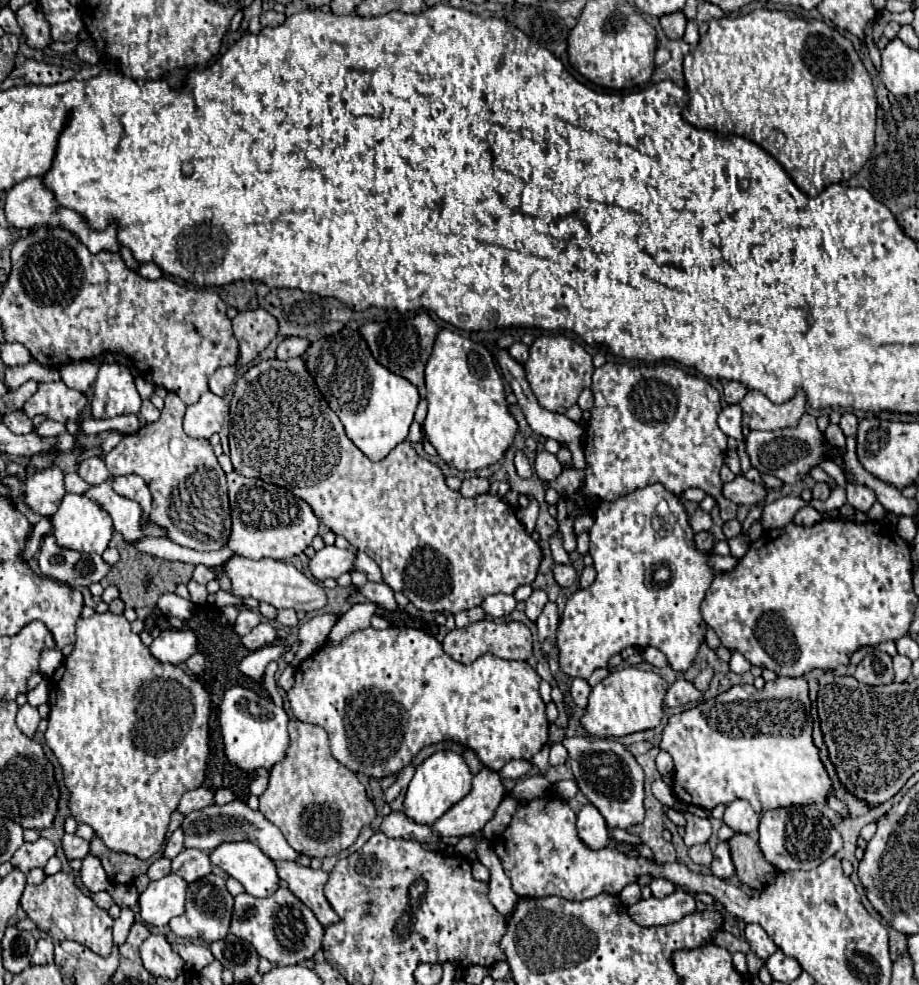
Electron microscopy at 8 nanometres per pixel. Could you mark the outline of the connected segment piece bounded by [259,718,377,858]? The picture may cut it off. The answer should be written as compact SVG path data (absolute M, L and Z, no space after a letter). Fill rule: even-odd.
M289 722L291 746L283 762L271 768L269 786L259 796L259 810L283 834L289 846L311 858L337 856L359 836L359 830L375 818L375 808L357 776L339 764L329 748L327 732L315 724Z

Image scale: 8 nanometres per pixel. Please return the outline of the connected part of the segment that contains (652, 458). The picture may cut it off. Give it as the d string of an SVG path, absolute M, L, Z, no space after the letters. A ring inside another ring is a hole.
M607 362L595 370L591 390L595 404L585 440L589 498L617 500L655 482L677 496L695 486L715 498L723 522L737 516L737 504L721 498L719 468L727 452L727 436L717 426L719 392L707 380L671 364L631 368Z

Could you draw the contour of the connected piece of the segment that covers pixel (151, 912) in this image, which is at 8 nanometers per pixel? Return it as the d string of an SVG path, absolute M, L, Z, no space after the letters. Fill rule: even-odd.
M167 874L155 880L139 896L141 918L153 926L167 926L171 918L185 914L187 882L177 874Z

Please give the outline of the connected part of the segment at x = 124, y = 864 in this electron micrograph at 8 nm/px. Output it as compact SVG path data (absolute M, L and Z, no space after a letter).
M95 838L91 840L91 854L97 854L97 858L101 858L101 864L105 866L105 872L109 876L109 880L113 884L125 884L125 886L131 886L135 882L137 876L145 874L149 870L149 866L157 860L157 858L163 857L164 845L160 851L158 851L153 858L149 860L137 860L133 856L127 856L127 854L117 854L113 850L109 850L101 838Z

